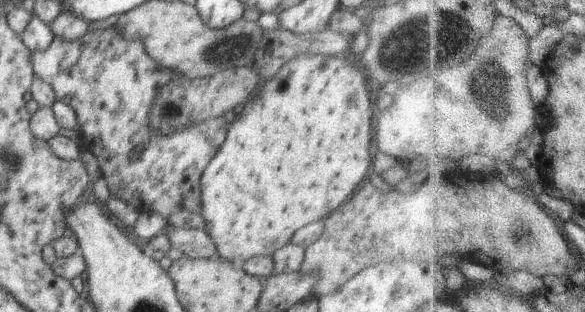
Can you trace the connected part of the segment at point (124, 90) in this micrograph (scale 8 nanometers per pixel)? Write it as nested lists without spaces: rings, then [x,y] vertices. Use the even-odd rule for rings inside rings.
[[[114,26],[92,31],[73,42],[55,37],[45,50],[31,51],[31,66],[35,78],[49,83],[54,88],[57,101],[69,105],[75,111],[77,129],[84,135],[84,141],[98,158],[102,171],[106,173],[111,193],[114,193],[112,191],[114,187],[124,189],[126,193],[132,193],[132,201],[140,199],[142,205],[148,207],[148,211],[154,209],[161,215],[166,211],[177,210],[200,213],[201,175],[224,143],[228,125],[223,120],[224,117],[221,117],[220,120],[193,124],[168,136],[156,132],[149,125],[151,105],[155,102],[155,95],[162,86],[180,79],[181,76],[177,72],[171,72],[159,66],[152,60],[144,51],[143,38],[125,40]],[[138,145],[144,145],[144,149],[140,151],[150,153],[152,159],[148,161],[144,157],[138,159],[138,155],[134,155],[134,159],[131,159],[130,155],[136,153]]]

